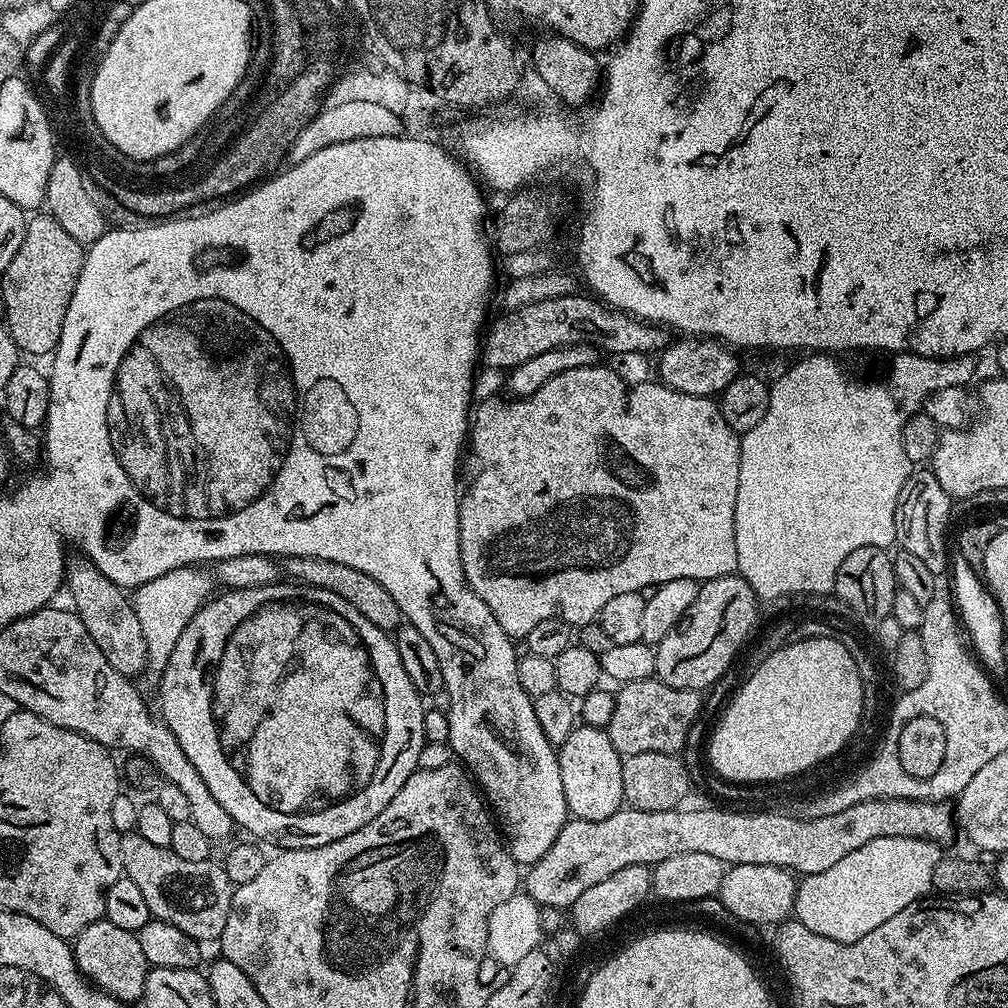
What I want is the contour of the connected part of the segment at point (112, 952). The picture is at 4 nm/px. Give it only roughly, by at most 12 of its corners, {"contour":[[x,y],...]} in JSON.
{"contour":[[95,920],[74,938],[76,967],[126,1006],[150,966],[135,932]]}

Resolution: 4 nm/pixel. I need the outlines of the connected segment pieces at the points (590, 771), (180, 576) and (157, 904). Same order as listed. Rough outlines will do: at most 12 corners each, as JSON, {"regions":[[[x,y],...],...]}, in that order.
{"regions":[[[576,726],[558,745],[566,806],[577,820],[625,803],[621,754],[607,731]],[[196,566],[135,589],[148,668],[166,670],[182,630],[214,595]],[[137,832],[123,875],[150,914],[219,941],[234,886],[211,859],[189,862]]]}

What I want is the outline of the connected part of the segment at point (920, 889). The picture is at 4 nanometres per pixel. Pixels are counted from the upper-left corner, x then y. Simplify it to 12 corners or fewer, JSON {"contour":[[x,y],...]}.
{"contour":[[874,838],[797,883],[795,919],[843,944],[933,891],[935,840]]}

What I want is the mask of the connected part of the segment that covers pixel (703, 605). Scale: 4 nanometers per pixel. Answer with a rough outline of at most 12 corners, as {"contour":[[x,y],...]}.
{"contour":[[739,574],[700,584],[655,645],[655,679],[700,692],[756,620]]}

